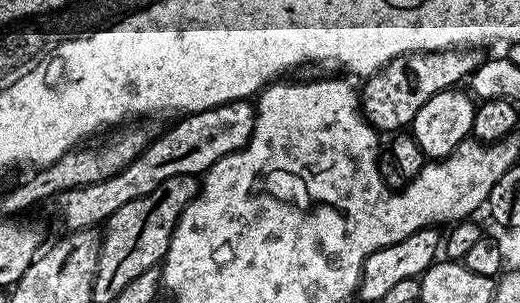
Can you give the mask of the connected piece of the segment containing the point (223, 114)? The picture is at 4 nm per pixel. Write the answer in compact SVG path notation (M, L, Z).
M235 100L210 110L184 114L173 128L168 128L160 137L153 139L114 178L106 178L106 182L74 188L59 195L60 216L64 219L65 229L95 228L103 225L114 214L114 210L122 210L126 202L134 202L134 198L142 198L150 194L166 178L179 176L199 177L210 170L214 162L226 158L226 154L234 154L239 148L245 148L250 142L252 131L256 125L256 110L248 100Z

